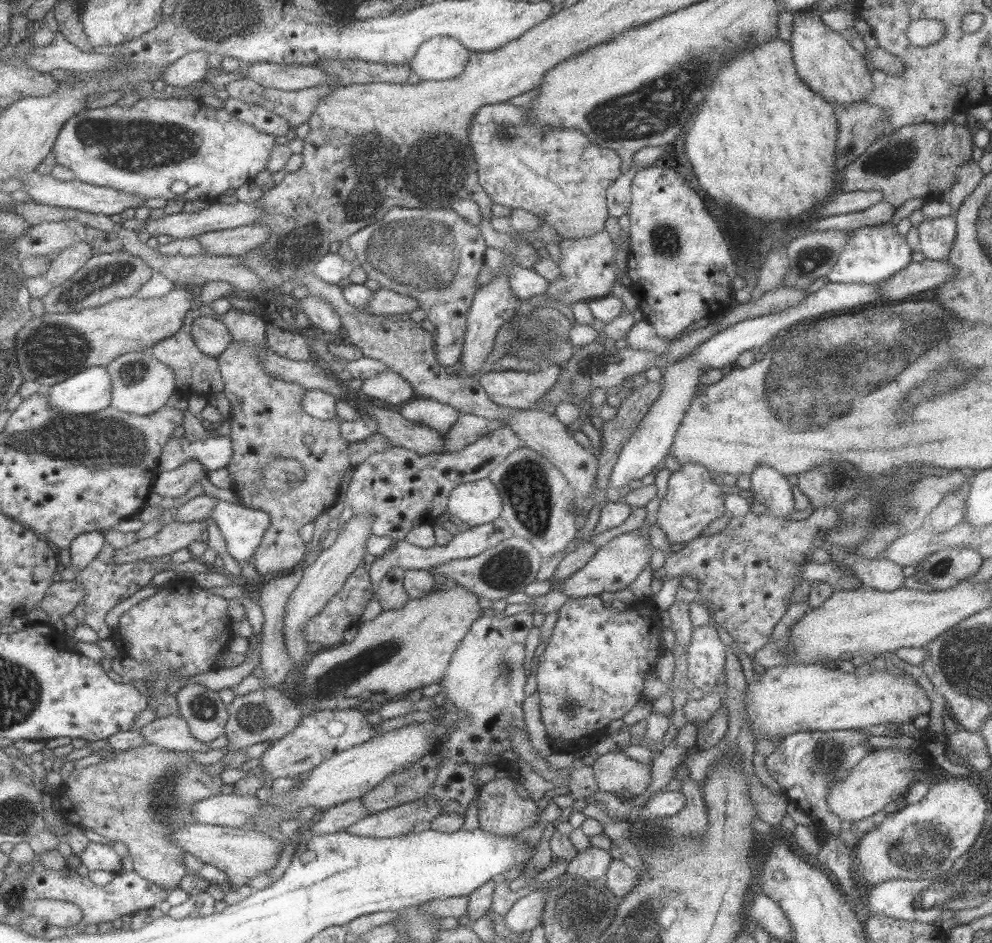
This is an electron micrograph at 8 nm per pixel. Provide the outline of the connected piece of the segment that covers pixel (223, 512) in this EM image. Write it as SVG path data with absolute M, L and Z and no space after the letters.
M217 500L212 518L225 538L226 553L233 561L237 564L251 562L255 549L270 526L270 516L265 511L253 510L240 503Z

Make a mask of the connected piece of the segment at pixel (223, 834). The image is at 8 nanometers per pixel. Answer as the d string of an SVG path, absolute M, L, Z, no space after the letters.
M195 823L181 829L172 836L185 851L227 873L227 883L231 886L247 885L251 878L267 873L275 864L282 851L280 842L274 841L269 832L260 833L245 827L210 825Z

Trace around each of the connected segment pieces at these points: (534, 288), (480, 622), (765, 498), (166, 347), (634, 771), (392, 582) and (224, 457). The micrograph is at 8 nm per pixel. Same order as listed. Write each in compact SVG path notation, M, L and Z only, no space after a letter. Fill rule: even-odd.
M516 264L506 268L506 279L517 300L539 296L549 284L531 268L523 268Z
M517 612L510 616L505 615L505 617L479 615L471 623L469 630L451 655L448 667L444 671L441 683L439 683L439 686L441 686L439 698L448 698L447 701L455 707L454 712L463 712L467 719L464 721L457 720L453 725L450 725L453 729L447 733L445 739L441 739L442 744L439 746L440 763L430 795L436 798L436 801L440 804L440 812L443 814L455 812L463 815L469 802L473 798L477 798L481 786L471 779L473 771L476 767L479 768L485 764L493 766L501 761L499 753L510 748L509 727L525 730L521 705L525 698L523 685L529 675L525 677L525 670L522 666L523 656L525 656L525 638L527 638L529 630L533 628L531 616L533 616L533 613L529 612ZM487 750L496 754L498 759L489 763Z
M755 466L749 475L754 501L769 509L769 517L788 518L794 509L791 485L771 466Z
M195 306L186 316L182 329L179 330L178 333L158 342L150 350L161 362L175 369L178 378L178 385L176 388L177 394L184 396L186 399L194 393L206 398L209 395L215 395L217 392L224 392L226 385L222 377L222 370L220 369L218 357L209 356L201 352L192 337L192 323L198 316L199 313Z
M607 752L590 766L598 790L626 797L639 796L651 782L651 769L647 763L627 758L622 752Z
M391 568L375 587L374 594L383 611L399 610L408 601L407 593L402 587L403 578L404 571L401 568Z
M229 436L219 440L171 438L163 450L159 469L171 472L191 460L197 460L205 466L207 472L215 472L227 468L227 462L232 458L231 454L233 454L233 447Z

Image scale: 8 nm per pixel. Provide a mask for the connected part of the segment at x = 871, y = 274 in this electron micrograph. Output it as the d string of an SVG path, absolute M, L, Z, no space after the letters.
M890 223L863 226L848 232L848 242L841 251L837 262L828 270L826 277L831 282L851 284L876 284L905 268L911 261L912 249Z

